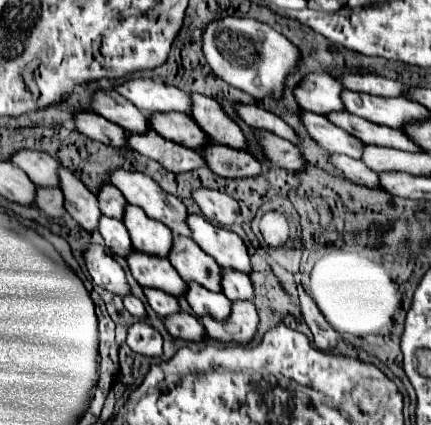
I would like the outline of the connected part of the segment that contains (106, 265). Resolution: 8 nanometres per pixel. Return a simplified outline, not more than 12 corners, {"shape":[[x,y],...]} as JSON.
{"shape":[[101,245],[85,247],[87,271],[119,297],[131,295],[123,267]]}

